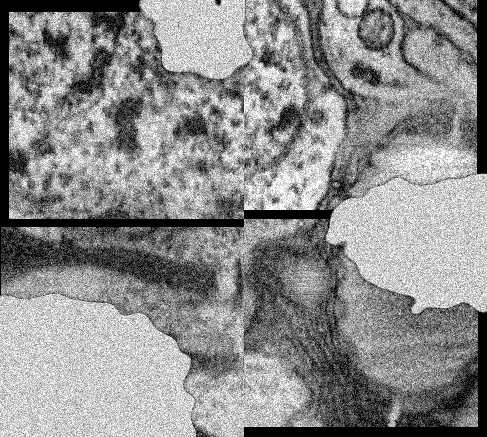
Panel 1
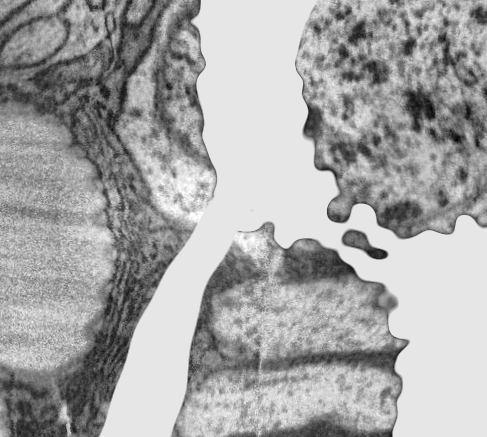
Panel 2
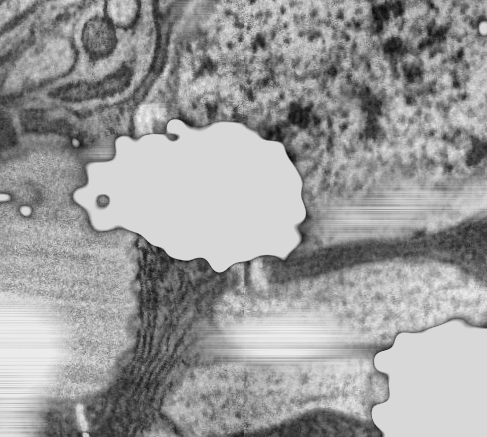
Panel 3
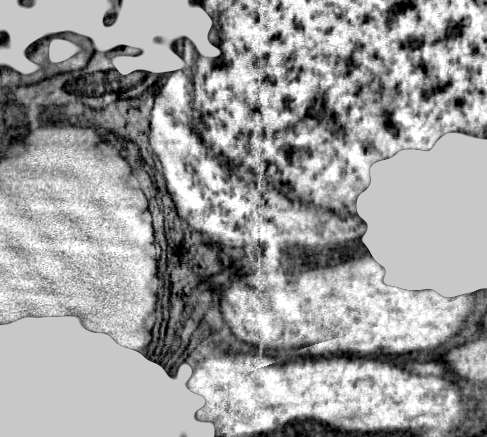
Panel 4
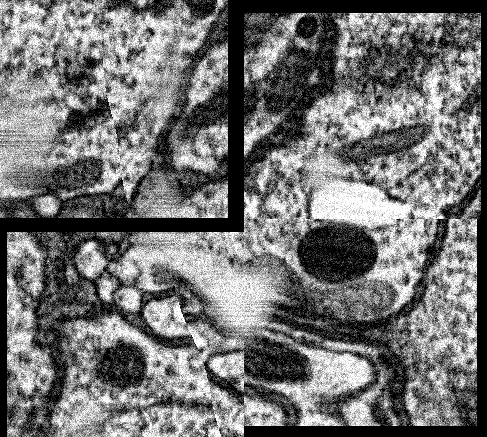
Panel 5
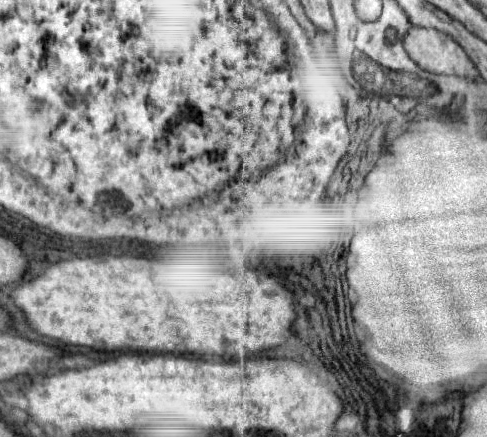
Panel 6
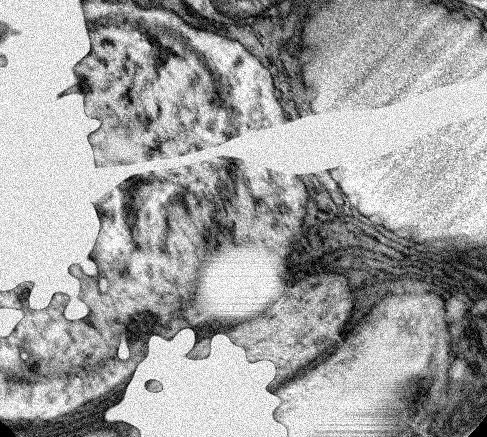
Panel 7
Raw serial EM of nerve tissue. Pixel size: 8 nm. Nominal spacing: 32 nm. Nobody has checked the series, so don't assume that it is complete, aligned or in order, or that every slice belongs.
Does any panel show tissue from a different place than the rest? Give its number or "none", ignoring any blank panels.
5

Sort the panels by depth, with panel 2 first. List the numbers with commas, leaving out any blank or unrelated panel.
2, 6, 7, 4, 3, 1

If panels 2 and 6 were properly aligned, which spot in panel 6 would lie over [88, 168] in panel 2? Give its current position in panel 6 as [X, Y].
[371, 180]

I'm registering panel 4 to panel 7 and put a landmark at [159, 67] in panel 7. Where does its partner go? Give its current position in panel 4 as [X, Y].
[230, 64]

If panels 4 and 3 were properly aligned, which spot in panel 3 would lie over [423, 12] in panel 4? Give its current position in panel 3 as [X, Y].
[407, 17]

